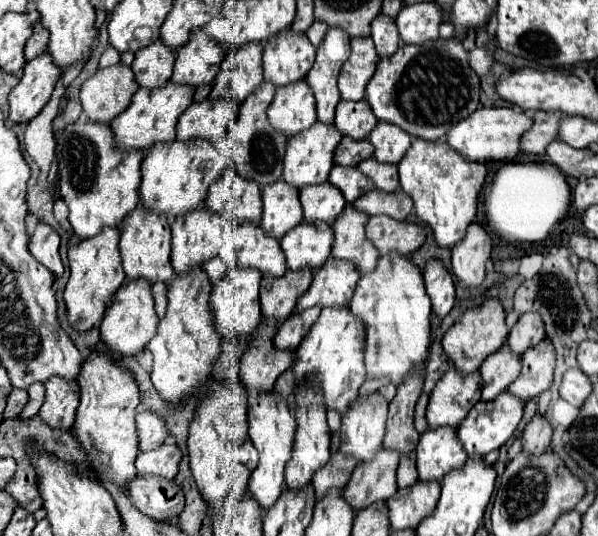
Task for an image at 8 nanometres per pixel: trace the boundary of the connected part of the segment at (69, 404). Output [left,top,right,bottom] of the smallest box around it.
[39,377,79,429]

